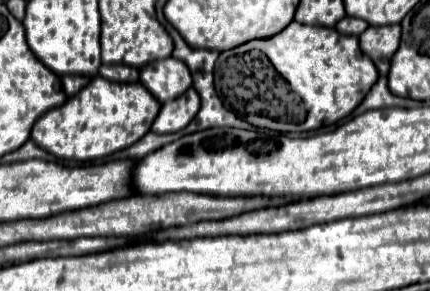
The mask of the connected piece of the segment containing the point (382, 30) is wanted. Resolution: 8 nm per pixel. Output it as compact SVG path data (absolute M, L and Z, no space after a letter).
M399 24L379 26L379 28L369 26L359 36L359 46L373 60L373 64L379 70L379 76L387 76L391 56L399 48L399 38L401 38L401 26Z

